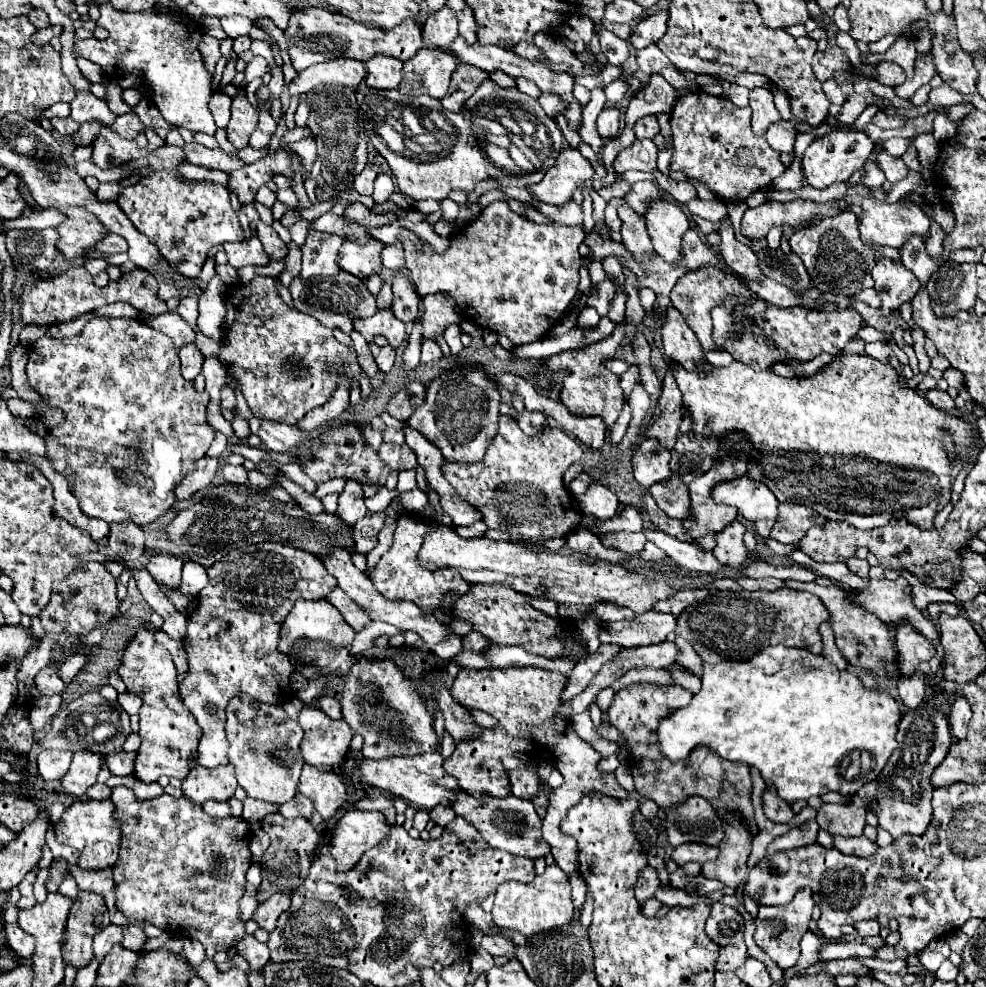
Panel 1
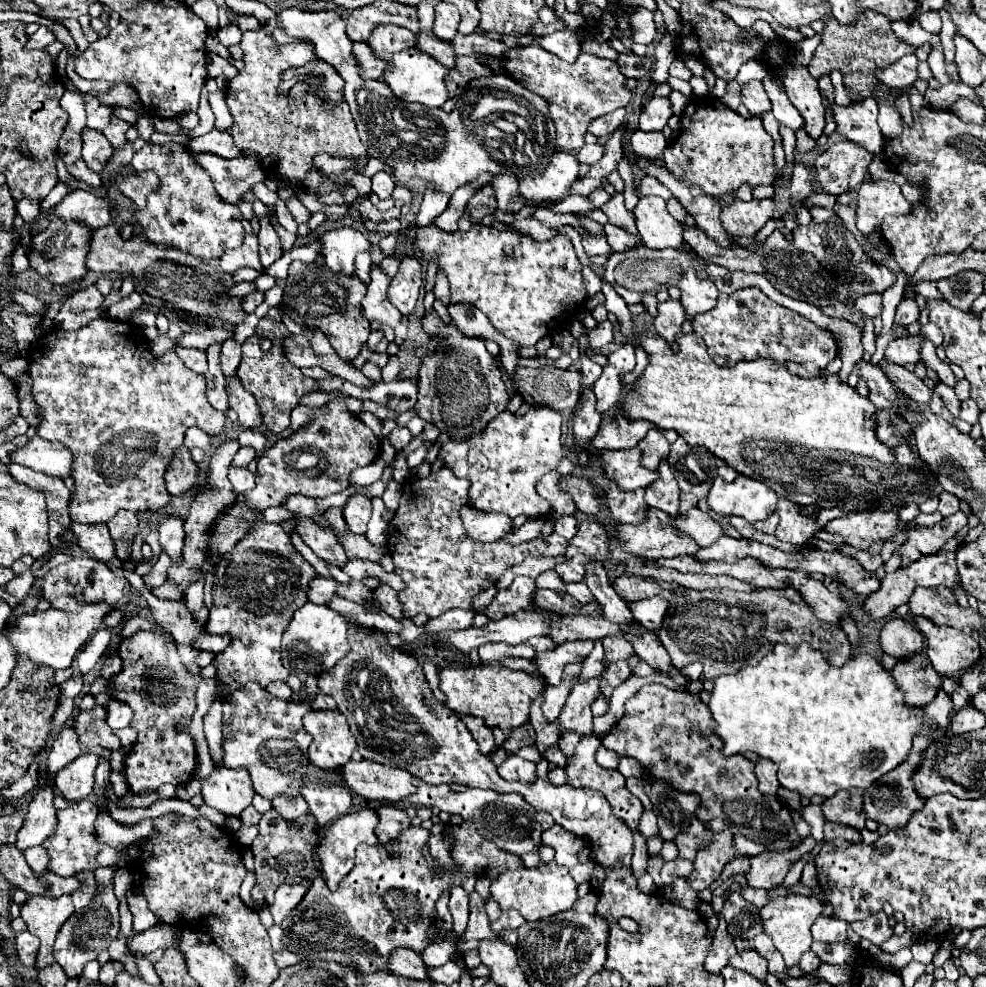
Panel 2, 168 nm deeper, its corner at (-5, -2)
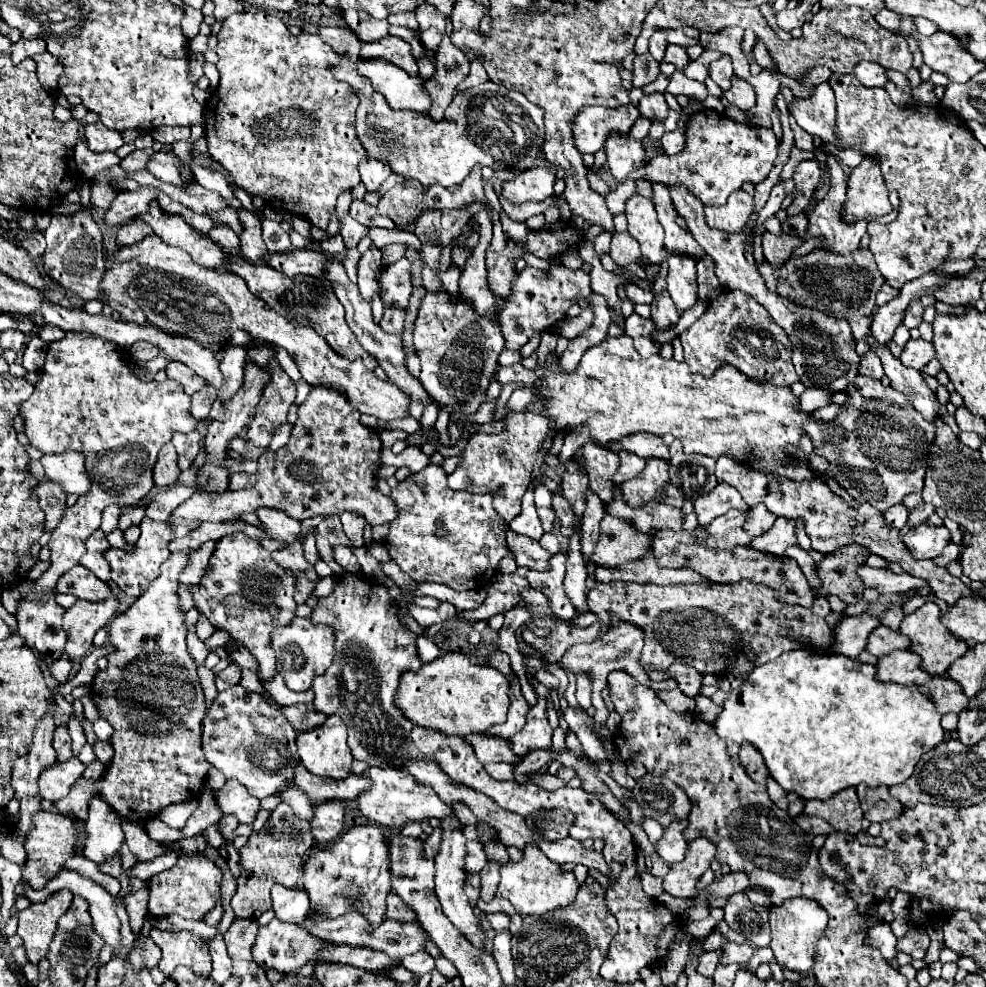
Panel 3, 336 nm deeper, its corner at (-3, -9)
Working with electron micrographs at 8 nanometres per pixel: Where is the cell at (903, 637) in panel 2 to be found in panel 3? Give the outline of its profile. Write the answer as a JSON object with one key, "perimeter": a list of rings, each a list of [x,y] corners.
{"perimeter":[[[881,625],[879,629],[875,629],[869,637],[869,645],[867,645],[867,651],[873,653],[875,657],[883,657],[883,655],[889,655],[897,649],[903,649],[907,651],[911,647],[911,641],[909,637],[905,637],[901,631],[893,631],[885,625]]]}

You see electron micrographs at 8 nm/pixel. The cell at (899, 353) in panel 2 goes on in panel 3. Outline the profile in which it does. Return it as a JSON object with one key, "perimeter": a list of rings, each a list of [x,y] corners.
{"perimeter":[[[911,339],[901,351],[901,363],[905,367],[913,367],[917,371],[921,371],[933,357],[935,357],[933,343],[927,343],[923,339],[917,339],[917,341]]]}

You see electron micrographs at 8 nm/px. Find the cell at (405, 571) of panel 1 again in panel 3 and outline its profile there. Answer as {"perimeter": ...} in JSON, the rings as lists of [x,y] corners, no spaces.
{"perimeter":[[[429,463],[423,471],[409,475],[395,489],[391,489],[391,499],[397,505],[397,517],[391,523],[385,547],[389,557],[399,565],[399,569],[413,581],[433,581],[443,583],[457,591],[483,589],[491,583],[499,569],[499,561],[507,557],[507,545],[503,543],[507,533],[507,523],[495,513],[491,505],[491,495],[473,495],[465,491],[453,491],[447,485],[447,473],[441,465]]]}

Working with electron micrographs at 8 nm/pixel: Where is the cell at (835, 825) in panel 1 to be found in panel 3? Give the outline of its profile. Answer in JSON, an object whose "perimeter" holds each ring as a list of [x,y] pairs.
{"perimeter":[[[845,789],[835,793],[835,797],[827,801],[805,801],[805,815],[823,817],[835,831],[857,835],[861,831],[863,811],[859,807],[859,799],[853,789]]]}

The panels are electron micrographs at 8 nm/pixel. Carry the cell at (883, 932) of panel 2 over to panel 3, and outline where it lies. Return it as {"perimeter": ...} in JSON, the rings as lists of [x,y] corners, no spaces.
{"perimeter":[[[885,921],[879,923],[879,925],[875,925],[875,927],[871,927],[871,929],[867,931],[867,941],[869,941],[871,947],[879,949],[881,955],[887,957],[887,959],[893,959],[895,953],[897,953],[897,951],[895,951],[897,937],[891,933],[889,923],[885,923]]]}

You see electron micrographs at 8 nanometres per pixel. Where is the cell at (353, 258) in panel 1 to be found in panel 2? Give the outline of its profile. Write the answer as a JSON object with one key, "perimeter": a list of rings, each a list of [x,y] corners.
{"perimeter":[[[341,228],[341,230],[331,230],[325,232],[321,238],[319,254],[325,258],[325,266],[333,272],[343,272],[343,274],[353,274],[355,270],[355,256],[359,252],[369,252],[371,244],[369,240],[351,228]]]}

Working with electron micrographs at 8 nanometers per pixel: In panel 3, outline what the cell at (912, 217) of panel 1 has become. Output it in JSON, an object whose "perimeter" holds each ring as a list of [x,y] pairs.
{"perimeter":[[[865,157],[859,167],[851,171],[847,183],[845,221],[855,223],[867,215],[881,217],[893,209],[887,197],[887,187],[879,163],[873,157]]]}

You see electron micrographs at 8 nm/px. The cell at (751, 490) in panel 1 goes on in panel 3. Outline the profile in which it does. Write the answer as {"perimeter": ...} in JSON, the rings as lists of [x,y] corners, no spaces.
{"perimeter":[[[719,483],[707,495],[703,495],[695,501],[695,513],[699,517],[699,525],[709,525],[715,517],[725,515],[731,509],[749,513],[749,505],[743,501],[739,491],[727,483]]]}

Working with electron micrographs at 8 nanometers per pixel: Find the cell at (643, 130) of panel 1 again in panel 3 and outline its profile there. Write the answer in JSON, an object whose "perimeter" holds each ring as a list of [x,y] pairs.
{"perimeter":[[[653,93],[653,95],[645,95],[639,101],[639,111],[641,111],[643,119],[649,119],[651,123],[655,123],[655,121],[663,123],[669,115],[669,105],[667,105],[663,93]]]}

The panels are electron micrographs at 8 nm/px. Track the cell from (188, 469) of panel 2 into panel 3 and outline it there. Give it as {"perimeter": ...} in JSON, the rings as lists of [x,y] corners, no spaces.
{"perimeter":[[[167,443],[161,451],[159,451],[159,461],[155,463],[153,469],[153,479],[157,487],[173,487],[181,475],[181,469],[177,465],[177,451],[171,443]]]}

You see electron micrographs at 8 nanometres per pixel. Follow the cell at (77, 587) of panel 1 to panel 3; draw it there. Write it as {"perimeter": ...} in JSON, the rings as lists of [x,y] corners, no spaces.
{"perimeter":[[[81,565],[67,571],[57,581],[57,591],[59,593],[71,593],[77,599],[85,599],[85,601],[105,601],[113,595],[109,583],[97,579],[89,569],[81,567]]]}

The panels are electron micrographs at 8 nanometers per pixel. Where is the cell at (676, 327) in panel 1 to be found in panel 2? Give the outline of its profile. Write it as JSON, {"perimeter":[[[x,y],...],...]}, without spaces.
{"perimeter":[[[667,300],[657,306],[657,316],[653,320],[653,326],[661,338],[665,338],[669,344],[673,338],[681,332],[681,324],[685,320],[685,310],[679,300]]]}

